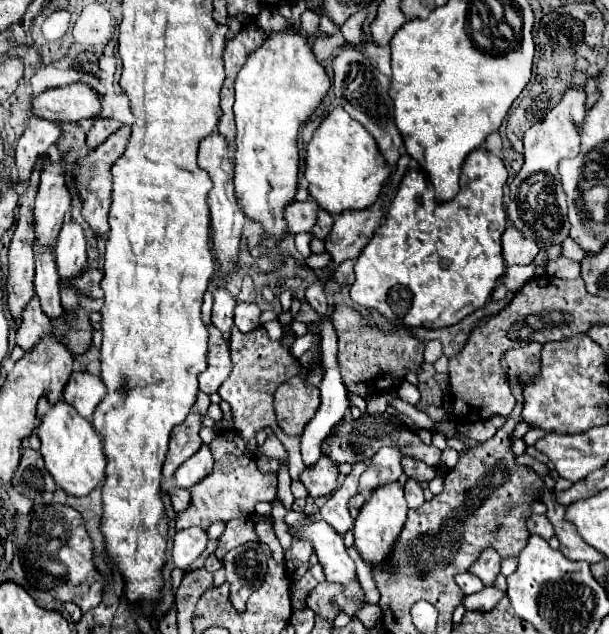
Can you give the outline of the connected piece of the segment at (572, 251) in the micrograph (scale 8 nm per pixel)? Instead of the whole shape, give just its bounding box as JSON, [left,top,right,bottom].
[562,239,586,261]

